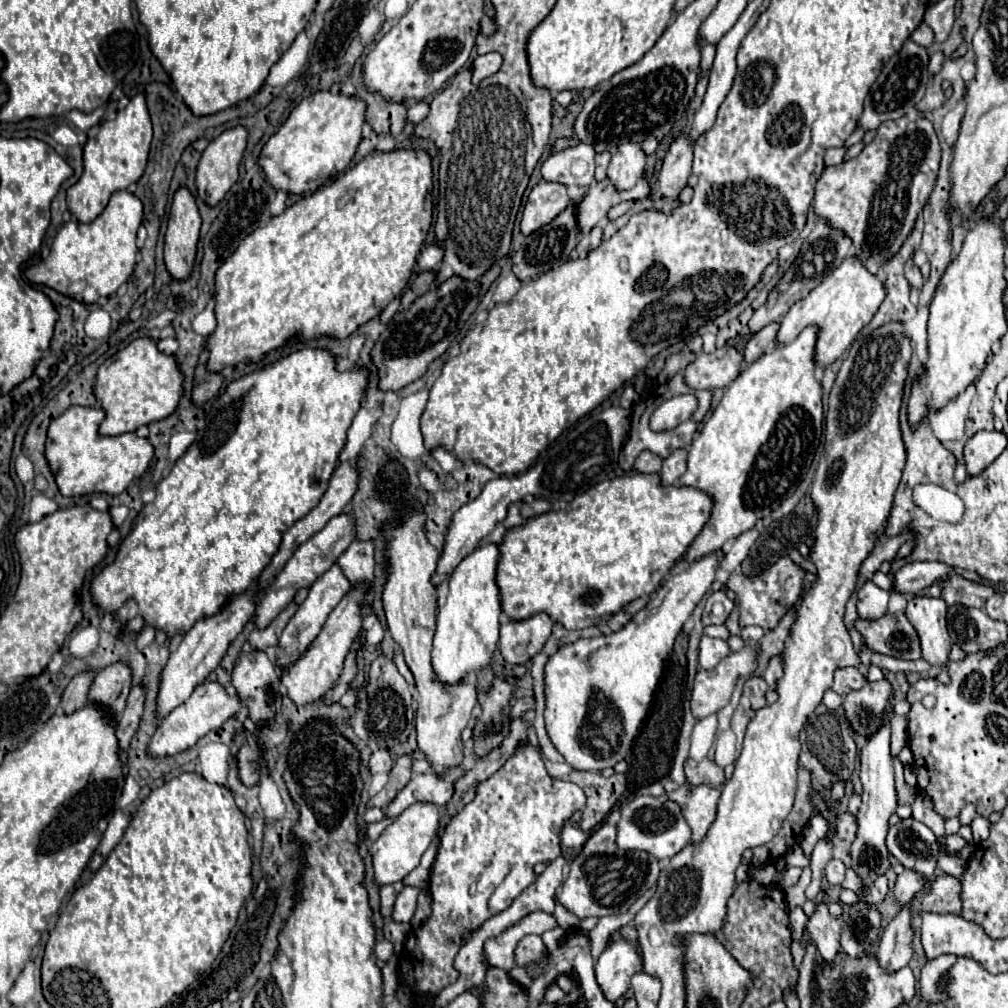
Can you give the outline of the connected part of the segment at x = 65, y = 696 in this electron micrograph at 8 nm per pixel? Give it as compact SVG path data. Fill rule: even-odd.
M83 672L83 674L77 674L69 686L63 690L61 694L61 712L63 714L73 714L75 710L83 708L85 702L87 702L87 692L89 692L89 686L93 682L93 672Z

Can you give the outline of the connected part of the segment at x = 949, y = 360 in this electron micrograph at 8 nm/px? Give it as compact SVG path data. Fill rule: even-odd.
M989 202L983 220L979 220L965 236L961 254L947 266L931 300L927 322L927 362L911 386L907 406L911 428L917 428L931 410L941 410L965 392L965 388L981 374L987 356L991 354L991 344L1007 332L1003 306L1003 290L1007 286L1003 276L1003 254L1007 244L1003 242L1003 226L991 220L993 210L993 204Z

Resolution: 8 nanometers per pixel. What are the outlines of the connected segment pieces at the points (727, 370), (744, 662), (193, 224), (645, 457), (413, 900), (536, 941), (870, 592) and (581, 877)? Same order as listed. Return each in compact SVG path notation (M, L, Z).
M733 346L717 348L711 354L699 354L685 368L685 384L695 390L713 390L729 386L741 372L743 356Z
M749 626L749 628L741 628L741 638L747 640L747 638L753 638L755 646L751 648L743 648L741 652L731 652L725 660L721 660L721 664L717 664L713 670L699 670L697 676L695 676L695 682L693 682L693 694L691 694L691 712L695 718L705 718L709 714L715 714L717 710L721 710L723 706L727 706L729 698L731 698L731 692L737 684L737 678L739 676L751 676L755 666L757 666L757 642L759 638L763 636L765 632L757 626Z
M179 188L173 196L169 226L165 234L165 264L173 278L183 280L193 270L197 252L201 216L193 194L187 188Z
M643 450L635 460L635 470L641 474L651 474L661 468L661 458L649 450Z
M405 886L399 892L397 902L395 902L395 910L393 910L395 922L409 922L411 920L413 912L415 912L415 904L417 904L417 894L419 894L419 890L411 888L411 886Z
M523 936L515 948L515 962L517 964L529 964L529 962L539 962L541 966L545 964L545 956L543 956L545 944L541 940L541 936Z
M867 580L857 590L857 612L861 618L873 620L883 616L887 612L887 602L889 602L889 592L881 590L871 580Z
M601 824L601 828L593 832L581 854L571 862L569 876L557 892L559 902L577 918L621 914L621 910L631 906L647 888L657 884L659 860L645 852L625 852L617 848L615 832L617 828L613 824Z

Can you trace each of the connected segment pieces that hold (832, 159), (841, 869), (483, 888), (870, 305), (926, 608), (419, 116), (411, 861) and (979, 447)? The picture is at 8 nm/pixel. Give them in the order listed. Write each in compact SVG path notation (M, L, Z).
M829 148L825 152L825 164L827 166L837 166L843 162L843 154L845 154L845 148Z
M831 860L825 868L825 878L831 882L831 884L841 884L843 878L845 878L845 864L841 860Z
M527 740L529 744L519 744L515 754L487 780L477 786L475 798L463 806L463 810L451 818L445 826L445 834L441 838L441 848L431 866L429 892L433 898L433 912L419 928L415 928L405 948L399 956L401 960L401 976L403 982L415 994L439 994L445 986L453 984L459 972L453 968L453 960L457 950L465 944L469 934L477 930L487 918L505 910L529 884L535 882L533 866L537 862L549 864L557 856L561 856L559 832L577 810L585 808L585 792L573 784L563 782L549 776L539 744Z
M847 258L835 272L831 272L807 298L793 304L793 308L781 318L777 342L789 344L797 338L797 334L807 328L817 328L817 348L815 348L815 364L819 368L833 364L855 340L855 336L865 328L875 316L879 304L885 298L885 286L879 276L867 272L867 268L855 258Z
M917 596L909 600L905 608L907 620L913 624L913 628L919 634L923 658L931 666L939 668L937 678L943 682L949 680L945 664L949 660L947 654L951 648L945 612L947 612L947 604L941 598L925 598L925 596Z
M415 102L409 110L407 110L407 122L413 122L413 124L419 124L429 112L429 104L427 102Z
M417 802L413 806L409 806L401 816L395 818L395 822L391 822L381 836L369 846L369 854L373 860L373 880L377 886L385 886L385 884L395 884L399 880L403 880L413 868L417 868L423 852L429 848L431 840L435 838L437 832L437 822L439 822L439 810L433 804L427 802Z
M981 430L963 448L967 476L979 476L1007 446L1007 436L995 430Z

